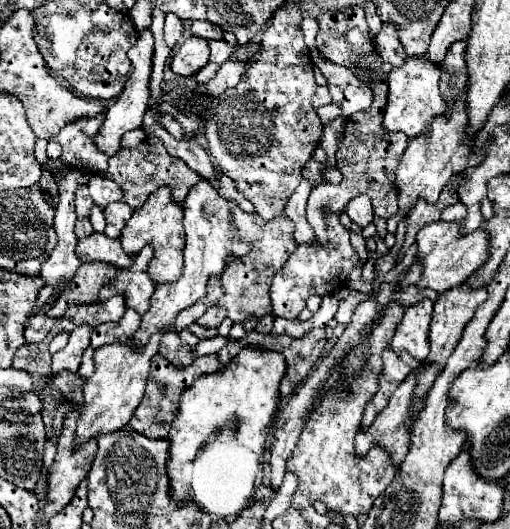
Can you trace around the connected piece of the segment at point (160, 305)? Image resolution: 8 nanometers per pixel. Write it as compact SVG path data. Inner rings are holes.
M200 180L194 184L188 192L188 196L182 202L184 210L184 228L186 228L186 248L184 248L184 270L182 276L174 284L160 284L150 300L150 310L142 316L142 326L136 332L132 344L134 350L146 346L150 340L150 334L154 332L164 332L164 330L174 330L176 316L184 310L190 308L194 302L198 302L206 294L206 284L212 274L220 276L232 258L230 252L236 256L244 256L250 250L250 244L242 240L232 240L228 238L228 232L234 230L234 224L228 216L228 204L226 200L210 186L208 180Z

